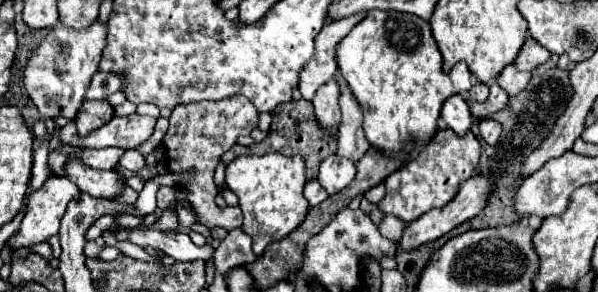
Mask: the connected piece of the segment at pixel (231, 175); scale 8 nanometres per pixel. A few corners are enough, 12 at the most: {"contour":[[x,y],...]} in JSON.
{"contour":[[238,157],[226,185],[238,197],[252,251],[308,215],[304,159]]}

